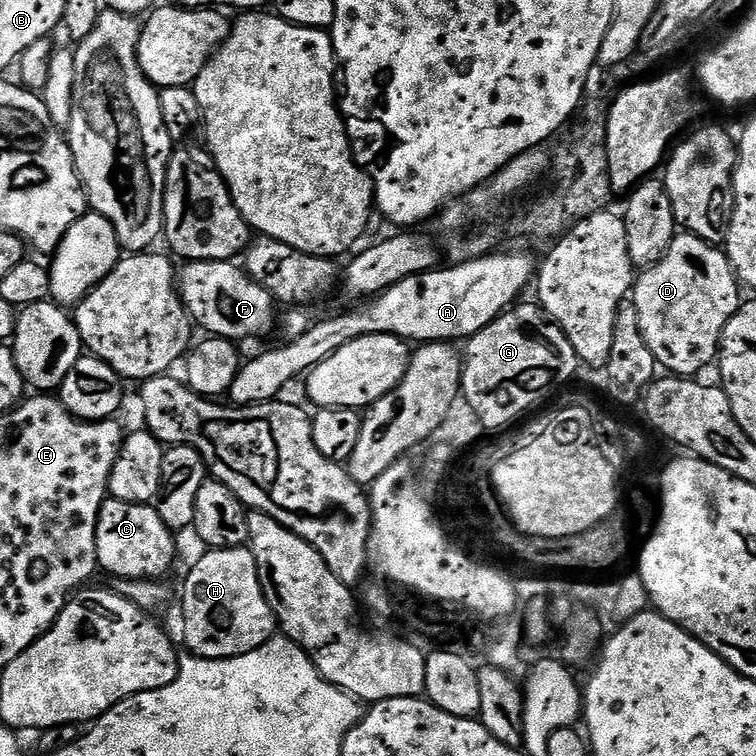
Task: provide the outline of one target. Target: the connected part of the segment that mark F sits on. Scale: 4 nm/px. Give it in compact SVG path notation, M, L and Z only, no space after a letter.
M194 260L183 265L178 272L178 291L184 302L184 309L197 325L205 328L205 333L212 336L221 336L223 340L241 342L251 336L264 336L272 327L277 327L278 312L276 316L277 301L264 289L261 284L256 284L248 277L239 263L226 260Z

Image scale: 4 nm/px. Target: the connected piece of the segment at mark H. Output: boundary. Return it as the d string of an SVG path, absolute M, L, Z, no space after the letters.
M251 547L213 548L205 551L205 553L205 556L189 570L188 577L184 580L184 640L188 643L187 651L191 655L199 656L201 660L225 660L226 658L234 658L235 656L246 654L255 648L260 648L267 640L272 639L278 625L275 616L272 614L272 608L268 604L268 599L264 597L264 591L260 585L260 571L256 565L256 559Z

